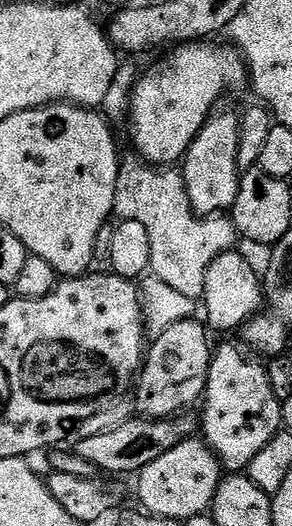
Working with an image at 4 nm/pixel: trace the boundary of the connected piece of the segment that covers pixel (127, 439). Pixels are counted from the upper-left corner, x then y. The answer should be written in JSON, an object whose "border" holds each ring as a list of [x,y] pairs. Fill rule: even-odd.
{"border":[[[143,416],[129,417],[128,421],[110,428],[106,432],[98,432],[98,436],[86,436],[77,441],[74,453],[82,456],[82,460],[90,460],[97,471],[108,476],[120,476],[116,474],[132,474],[147,468],[158,456],[170,452],[180,442],[186,442],[193,437],[198,430],[198,422],[195,417],[177,416],[167,420],[153,420]]]}

